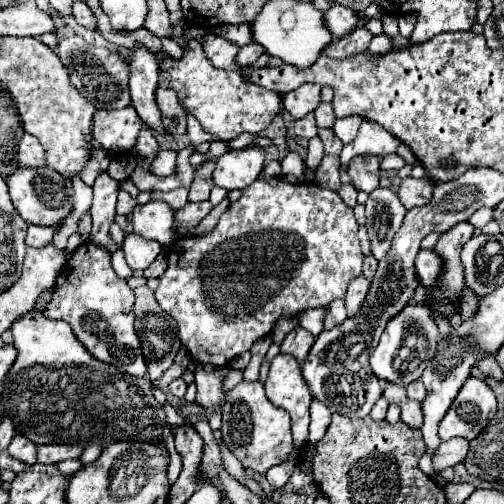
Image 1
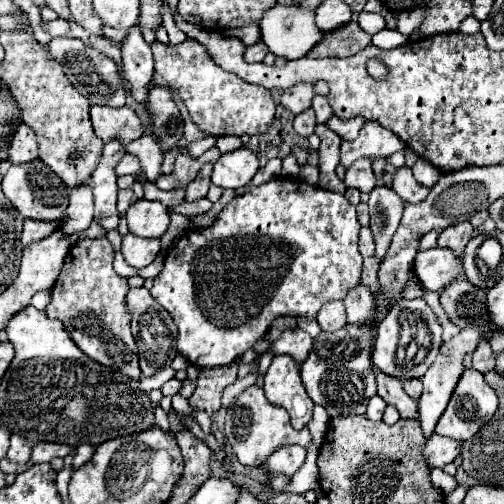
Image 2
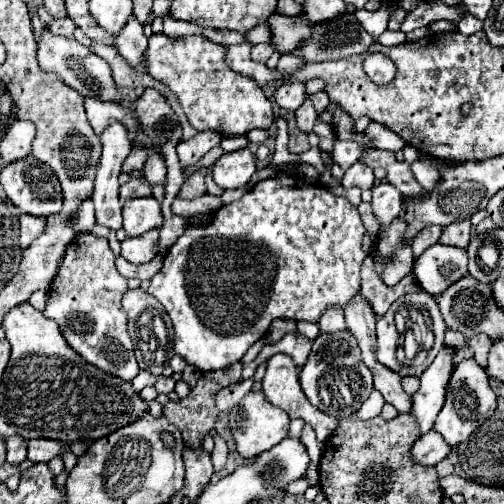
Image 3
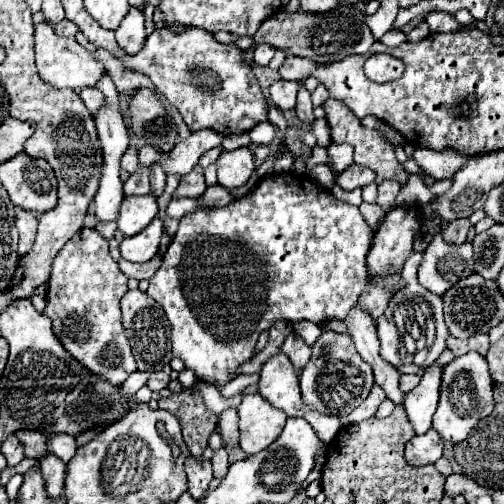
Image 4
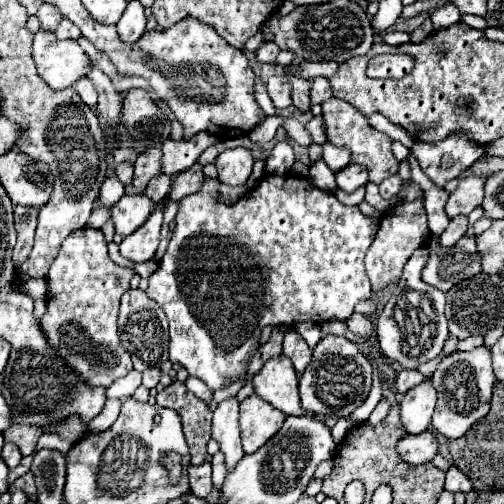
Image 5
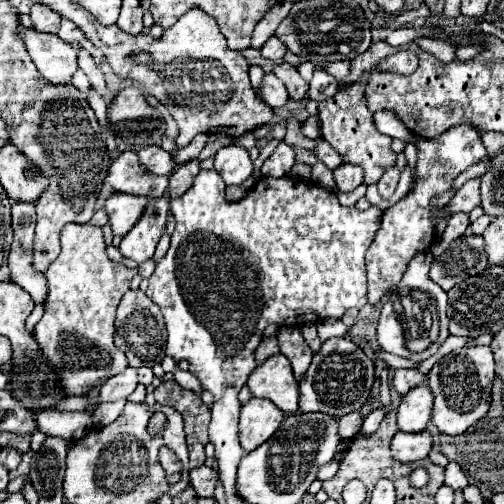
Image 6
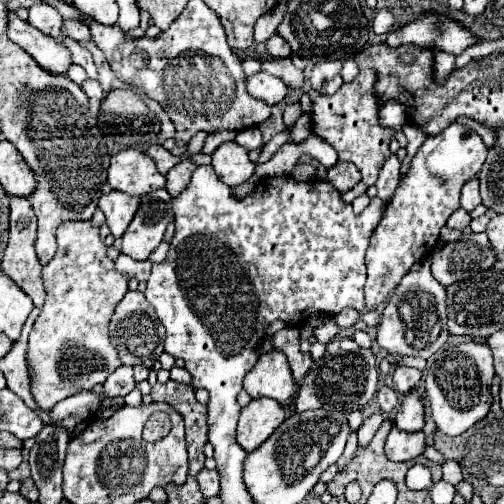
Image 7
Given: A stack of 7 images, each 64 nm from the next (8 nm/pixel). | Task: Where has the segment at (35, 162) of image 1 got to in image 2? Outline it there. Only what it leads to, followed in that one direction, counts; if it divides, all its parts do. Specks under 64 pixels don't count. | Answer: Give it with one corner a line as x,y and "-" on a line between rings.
24,122
16,126
16,132
8,144
8,162
10,164
24,164
36,160
36,136
32,128

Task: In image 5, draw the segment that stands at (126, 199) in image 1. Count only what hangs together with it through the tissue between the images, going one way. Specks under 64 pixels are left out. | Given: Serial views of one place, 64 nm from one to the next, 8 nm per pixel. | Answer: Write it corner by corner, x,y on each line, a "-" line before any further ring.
144,148
138,154
138,160
134,164
134,188
138,192
144,190
144,186
148,184
148,180
152,176
162,174
160,164
162,164
162,150
160,148

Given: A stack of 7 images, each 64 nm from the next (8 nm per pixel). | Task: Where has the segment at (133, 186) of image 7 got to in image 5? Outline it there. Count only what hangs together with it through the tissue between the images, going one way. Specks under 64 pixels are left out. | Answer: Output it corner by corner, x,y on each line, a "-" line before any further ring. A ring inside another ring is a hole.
122,162
122,164
116,166
116,178
118,178
126,188
132,186
132,176
134,176
134,164
132,164
132,162
-
166,174
154,176
154,178
148,182
148,188
144,188
144,192
142,192
142,194
146,194
152,202
160,204
160,202
164,202
164,198
168,196
170,182
172,182
172,178
170,178
170,176
166,176

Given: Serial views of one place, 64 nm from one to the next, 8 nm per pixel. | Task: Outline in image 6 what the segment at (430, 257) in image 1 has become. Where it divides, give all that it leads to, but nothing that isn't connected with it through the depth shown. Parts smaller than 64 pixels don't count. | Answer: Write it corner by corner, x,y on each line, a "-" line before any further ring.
462,236
452,242
452,246
432,262
430,278
440,284
444,290
450,290
460,280
484,272
490,264
484,256
484,238
482,236

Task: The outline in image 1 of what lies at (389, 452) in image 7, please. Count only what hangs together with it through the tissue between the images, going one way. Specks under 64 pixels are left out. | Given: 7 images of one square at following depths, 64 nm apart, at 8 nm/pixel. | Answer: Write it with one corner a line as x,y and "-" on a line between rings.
452,438
446,442
440,442
440,446
432,454
432,464
436,470
444,470
448,466
456,466
464,460
468,452
468,440
464,438

